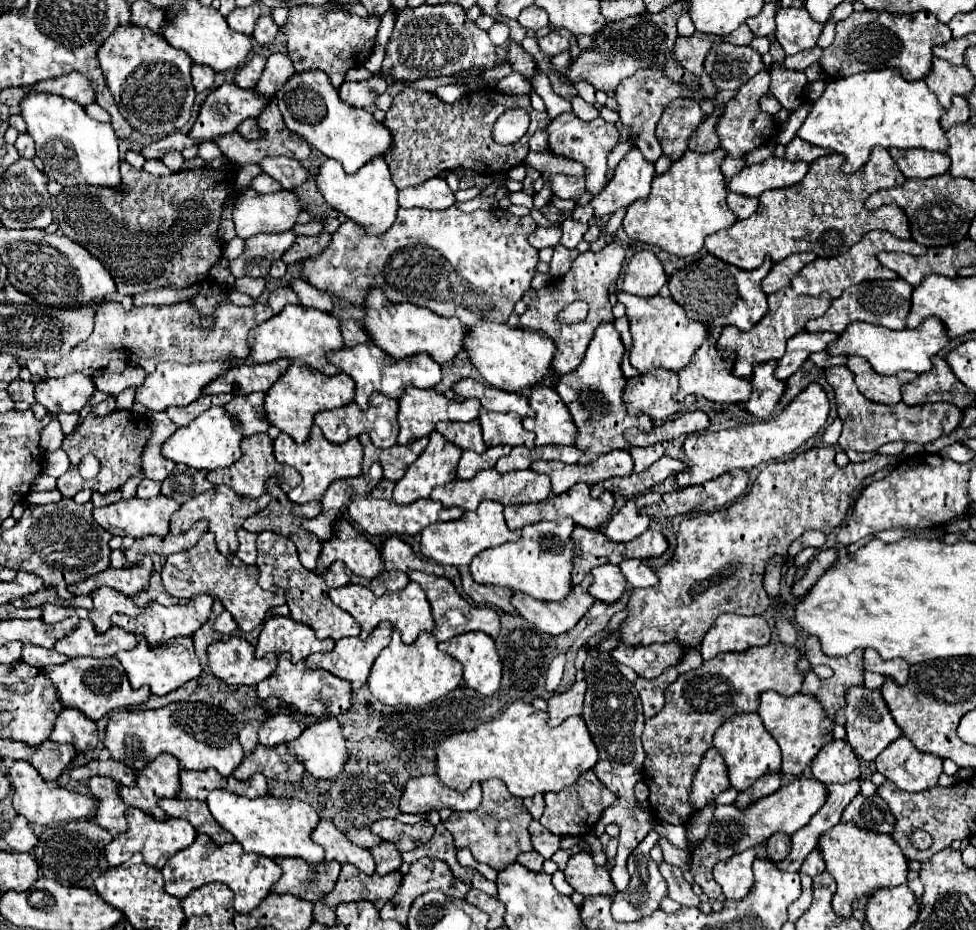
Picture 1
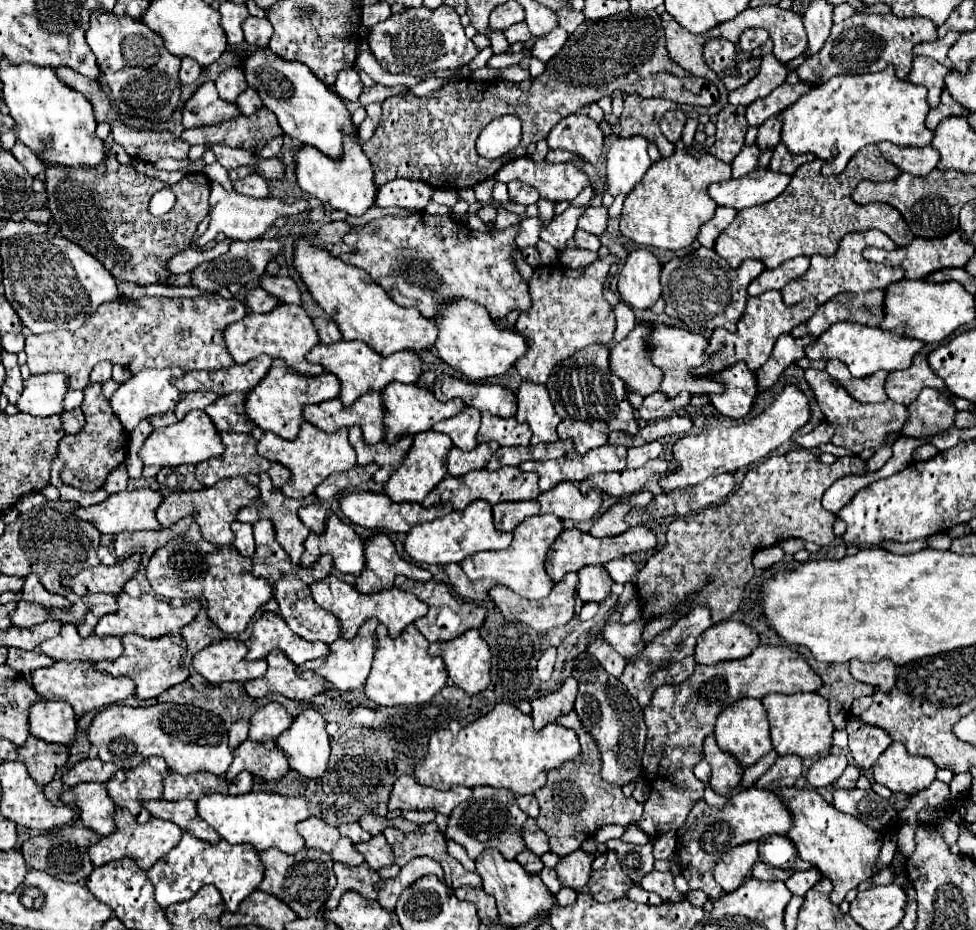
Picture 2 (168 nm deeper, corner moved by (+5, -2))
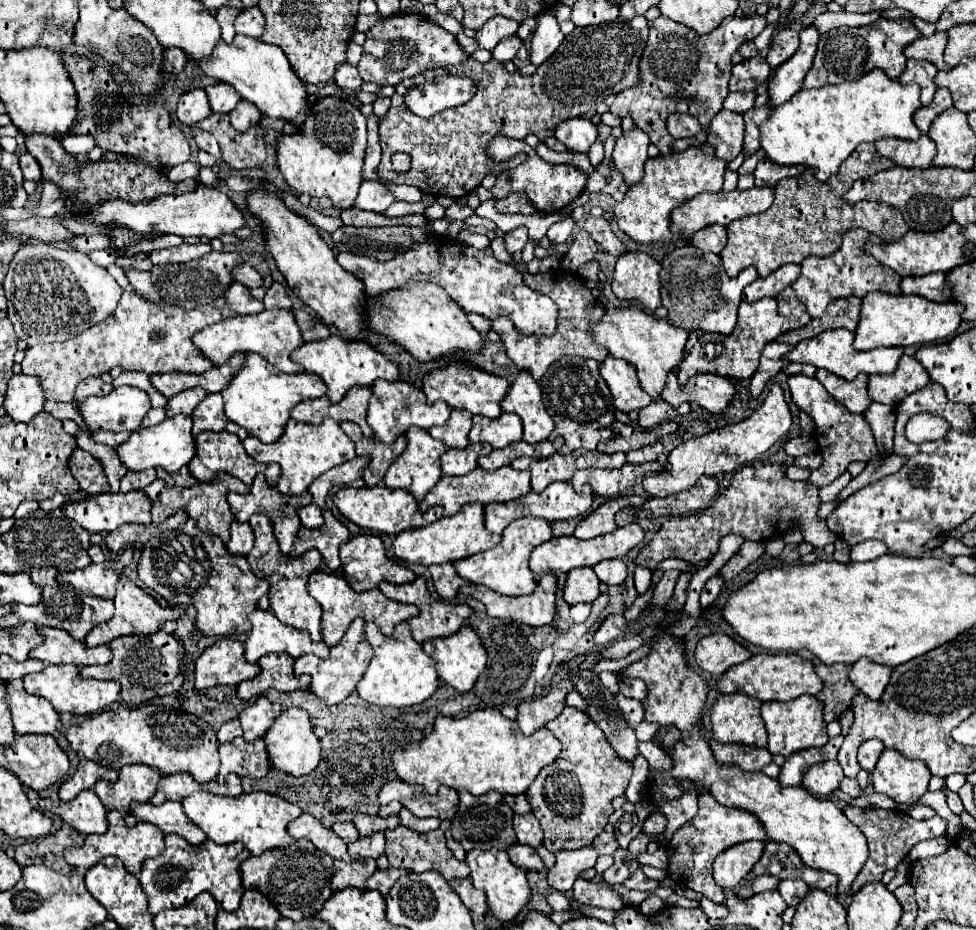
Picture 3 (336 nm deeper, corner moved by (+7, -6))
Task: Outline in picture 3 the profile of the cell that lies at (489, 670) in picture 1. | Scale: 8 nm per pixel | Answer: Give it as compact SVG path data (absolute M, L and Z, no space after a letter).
M465 624L457 634L449 638L433 638L423 642L423 650L437 660L437 674L441 680L445 680L449 686L453 686L459 692L469 692L473 684L477 682L477 676L485 670L487 664L487 652L485 646L481 644L479 636L473 632L469 624Z

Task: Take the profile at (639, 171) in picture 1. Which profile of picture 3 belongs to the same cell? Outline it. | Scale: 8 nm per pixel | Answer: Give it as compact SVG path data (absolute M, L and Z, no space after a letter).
M639 128L623 132L623 136L617 140L613 150L613 164L623 174L623 182L627 186L633 186L643 178L647 146L649 146L649 136Z

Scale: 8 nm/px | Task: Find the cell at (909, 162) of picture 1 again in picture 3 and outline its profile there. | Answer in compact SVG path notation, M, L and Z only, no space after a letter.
M921 136L915 142L909 140L897 140L897 138L881 138L875 142L877 152L889 160L893 160L897 166L905 168L929 168L935 158L935 144L929 136Z

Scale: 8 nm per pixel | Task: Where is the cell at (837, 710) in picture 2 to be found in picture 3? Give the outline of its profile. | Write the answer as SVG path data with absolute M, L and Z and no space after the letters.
M817 658L813 660L813 664L817 676L823 680L823 690L817 694L817 698L821 698L821 704L825 706L823 718L825 722L833 722L851 706L851 700L859 690L847 678L849 672L847 664L825 666Z

